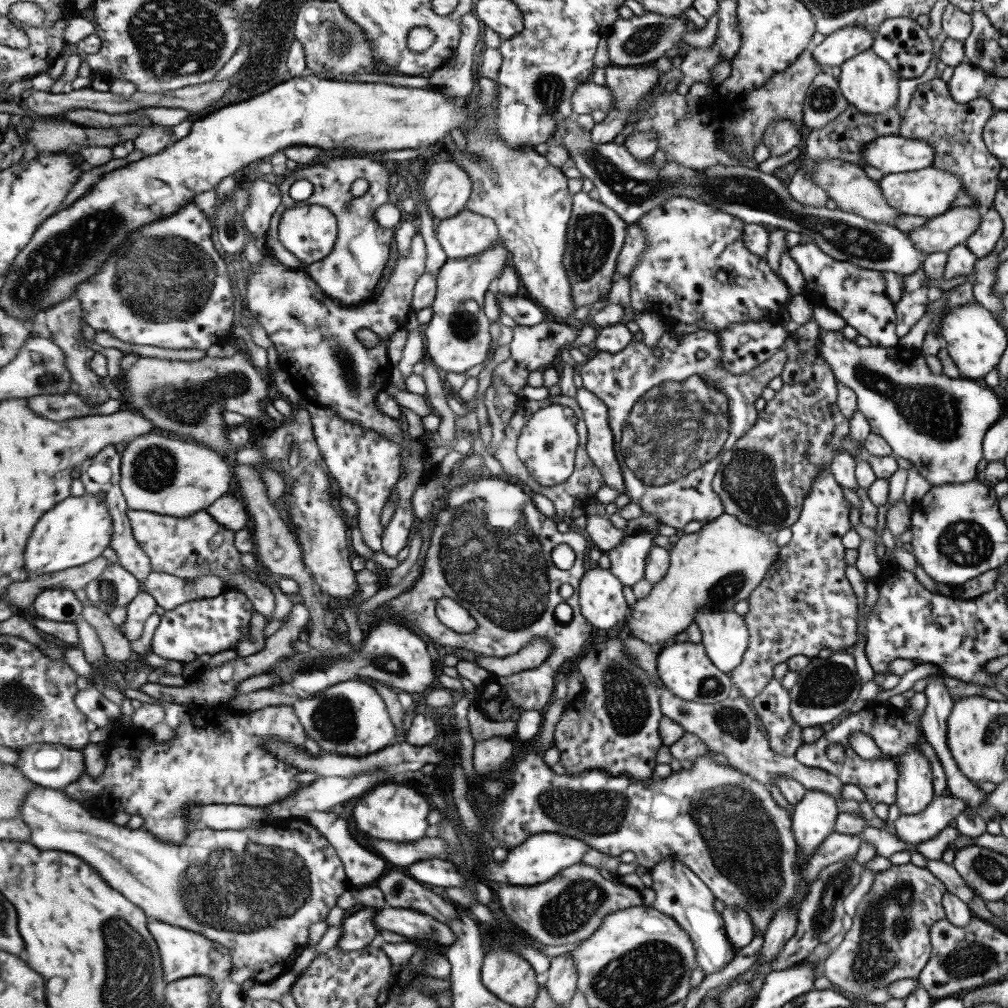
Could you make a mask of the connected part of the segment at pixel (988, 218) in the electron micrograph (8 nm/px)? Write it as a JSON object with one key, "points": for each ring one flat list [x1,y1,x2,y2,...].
{"points":[[989,208,985,214,981,214,977,230,965,240,965,246,969,252,973,252,977,258,985,258,993,248,997,246,997,240,1003,234,1003,220,997,210]]}

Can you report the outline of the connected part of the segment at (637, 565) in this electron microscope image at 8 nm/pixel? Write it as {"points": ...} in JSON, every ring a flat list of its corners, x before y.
{"points":[[645,514,639,518,633,518,623,528,625,540,617,544,613,550,607,552,611,568,609,572,623,584,623,586,635,586,645,576,645,558,649,554,649,548,653,548,653,538,659,534,657,528,663,522,655,514]]}

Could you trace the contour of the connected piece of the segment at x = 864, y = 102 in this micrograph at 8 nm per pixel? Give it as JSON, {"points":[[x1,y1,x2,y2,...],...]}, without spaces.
{"points":[[871,48,845,60,845,64,841,64,841,68,835,72,835,78,839,82,841,96,861,114,883,114,897,104,897,82,901,78]]}

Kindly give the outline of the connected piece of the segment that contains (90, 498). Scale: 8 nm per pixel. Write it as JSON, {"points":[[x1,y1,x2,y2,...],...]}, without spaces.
{"points":[[87,494,71,496,53,508,49,514,41,518,29,546,25,550,25,570,29,570,29,578,65,572,67,568,81,568,85,564,93,564,101,554,111,548,115,536,115,520,109,508,107,496]]}

